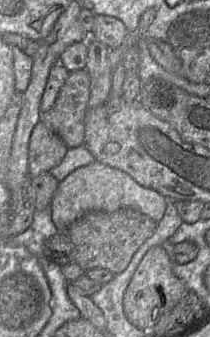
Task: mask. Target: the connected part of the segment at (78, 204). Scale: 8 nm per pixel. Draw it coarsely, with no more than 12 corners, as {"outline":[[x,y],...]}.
{"outline":[[98,161],[59,182],[59,232],[87,212],[136,210],[159,223],[165,197]]}

